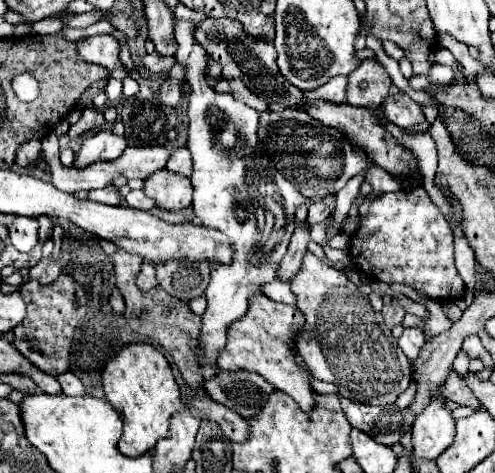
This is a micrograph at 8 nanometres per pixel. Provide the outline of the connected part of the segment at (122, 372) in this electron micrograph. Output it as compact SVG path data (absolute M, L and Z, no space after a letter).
M150 343L124 345L120 353L110 357L102 373L102 387L106 399L124 421L124 433L118 441L118 449L128 457L138 457L154 449L158 439L168 437L170 415L184 409L168 359Z

